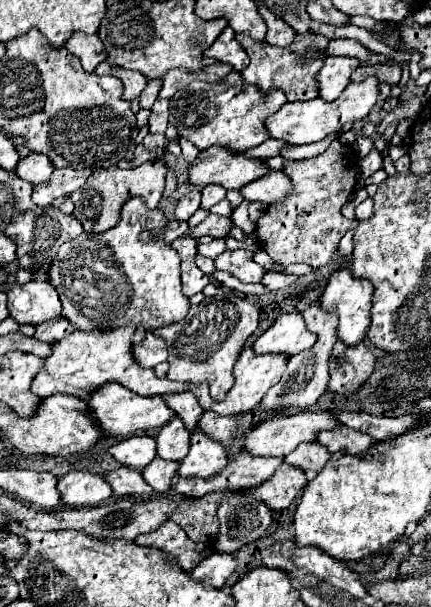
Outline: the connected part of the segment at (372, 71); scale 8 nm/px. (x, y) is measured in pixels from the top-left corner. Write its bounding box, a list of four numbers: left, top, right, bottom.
[351,63,403,85]

